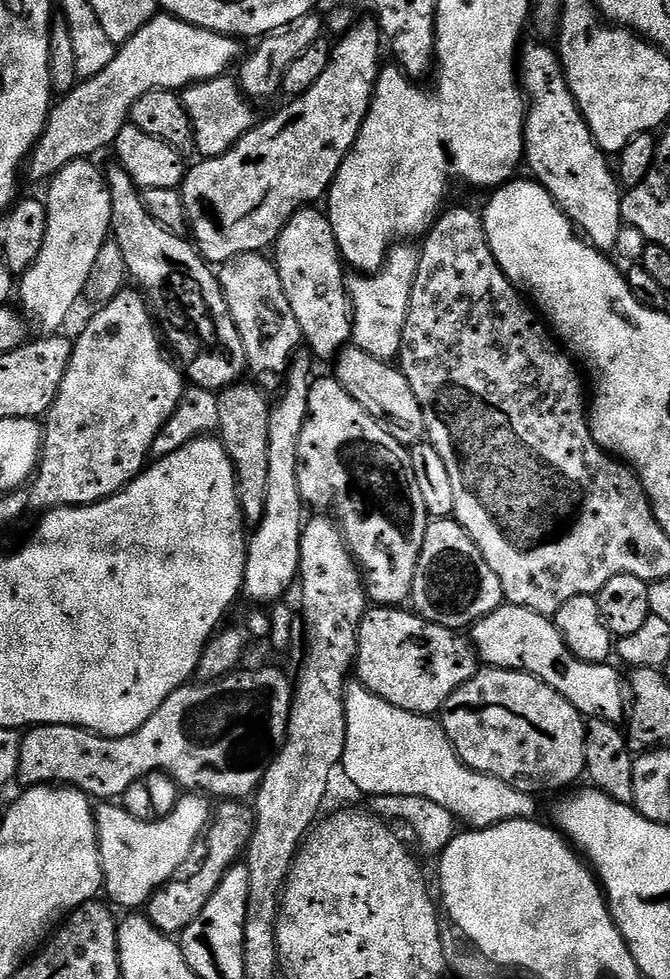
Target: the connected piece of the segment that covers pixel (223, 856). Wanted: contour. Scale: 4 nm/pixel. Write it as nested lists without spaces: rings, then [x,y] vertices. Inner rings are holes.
[[[228,798],[215,805],[214,815],[206,829],[206,835],[202,840],[202,852],[204,857],[200,860],[200,865],[196,868],[193,876],[188,876],[185,880],[173,878],[168,883],[157,888],[148,899],[146,905],[146,915],[148,921],[155,926],[159,932],[165,934],[179,934],[202,914],[206,902],[214,898],[214,890],[218,886],[230,869],[247,853],[248,843],[253,834],[256,833],[256,813],[251,803],[240,798]]]

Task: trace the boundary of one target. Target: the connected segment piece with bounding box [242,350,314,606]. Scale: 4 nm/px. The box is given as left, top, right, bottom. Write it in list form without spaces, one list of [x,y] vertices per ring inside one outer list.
[[[307,350],[297,351],[292,358],[286,379],[283,381],[284,393],[280,401],[271,405],[270,446],[266,455],[269,460],[269,474],[266,482],[266,510],[262,522],[255,525],[253,534],[247,541],[248,557],[244,567],[243,599],[253,600],[256,606],[283,601],[284,595],[296,583],[300,574],[300,547],[304,529],[306,505],[298,490],[298,438],[302,426],[306,426],[310,386],[314,379],[312,373],[314,357]]]

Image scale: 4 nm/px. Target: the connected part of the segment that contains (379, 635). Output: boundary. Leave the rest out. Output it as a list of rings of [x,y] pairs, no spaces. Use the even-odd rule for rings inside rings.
[[[372,606],[360,620],[360,633],[356,647],[354,676],[378,698],[390,702],[395,708],[413,712],[419,716],[439,713],[444,704],[478,671],[476,649],[469,637],[457,629],[447,628],[425,620],[423,616],[404,606]]]

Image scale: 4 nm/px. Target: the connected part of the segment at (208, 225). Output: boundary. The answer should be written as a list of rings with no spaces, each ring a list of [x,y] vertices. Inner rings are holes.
[[[357,19],[337,40],[340,41],[335,41],[332,60],[322,73],[322,78],[318,78],[318,82],[314,82],[306,94],[289,99],[288,105],[281,112],[274,113],[269,120],[261,119],[234,147],[226,150],[226,154],[201,159],[201,164],[193,168],[191,165],[185,171],[182,195],[190,232],[200,255],[209,265],[219,266],[238,254],[263,253],[271,249],[286,222],[290,222],[299,208],[315,205],[325,199],[346,154],[358,138],[358,130],[362,130],[362,122],[372,105],[376,79],[382,67],[382,37],[380,25],[375,19]]]

